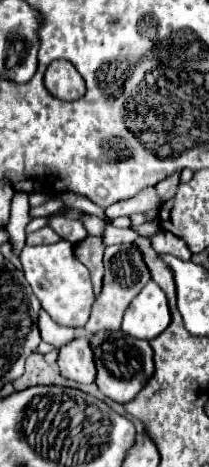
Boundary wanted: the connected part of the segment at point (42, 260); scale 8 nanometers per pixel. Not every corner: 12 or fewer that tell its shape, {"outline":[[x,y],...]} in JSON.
{"outline":[[67,241],[25,245],[21,265],[41,307],[83,327],[89,269]]}

